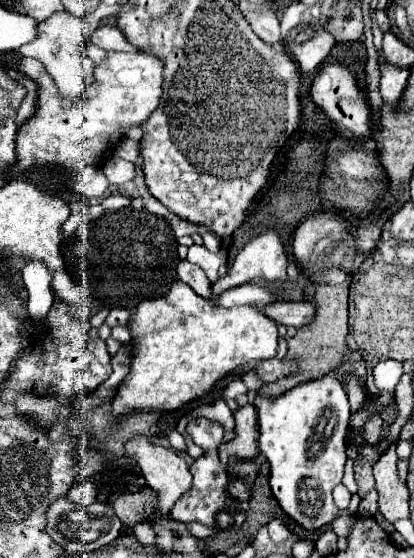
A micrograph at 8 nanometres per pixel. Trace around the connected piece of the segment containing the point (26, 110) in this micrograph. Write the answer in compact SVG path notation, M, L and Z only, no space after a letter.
M29 78L16 80L27 89L27 95L17 110L16 124L20 127L35 112L38 88L36 83Z

